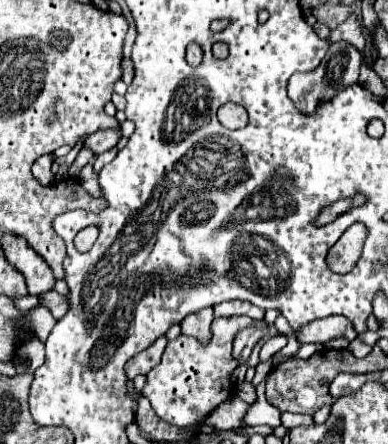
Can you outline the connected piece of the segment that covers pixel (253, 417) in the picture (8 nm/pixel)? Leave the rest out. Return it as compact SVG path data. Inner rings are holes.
M283 357L281 358L275 367L271 368L268 375L264 378L264 380L256 387L256 401L253 403L252 406L250 406L246 416L244 417L243 421L247 426L257 426L257 425L268 425L272 428L280 426L281 425L281 412L276 407L272 406L270 403L268 403L266 397L265 397L265 384L266 380L268 379L268 376L276 370L276 368L286 360L290 359L289 357Z

